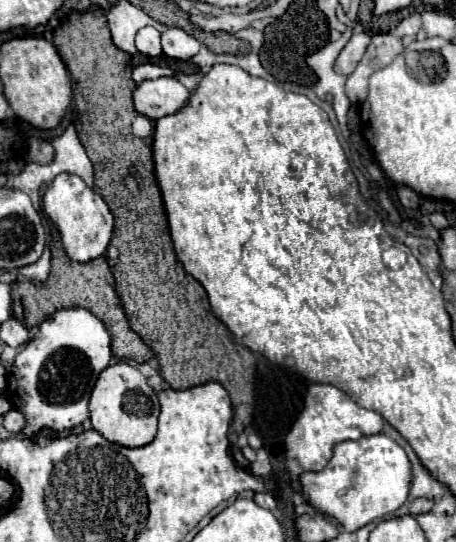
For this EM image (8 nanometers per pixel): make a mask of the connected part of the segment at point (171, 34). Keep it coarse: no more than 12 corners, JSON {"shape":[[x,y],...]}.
{"shape":[[180,27],[162,33],[162,51],[172,59],[190,59],[200,43]]}

